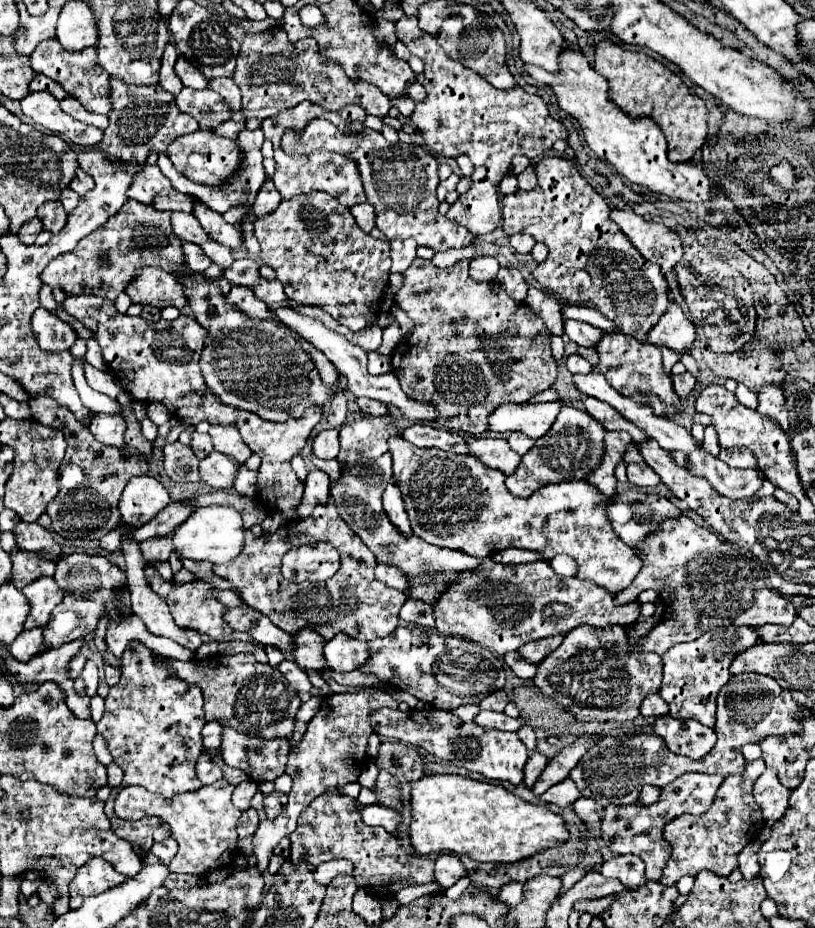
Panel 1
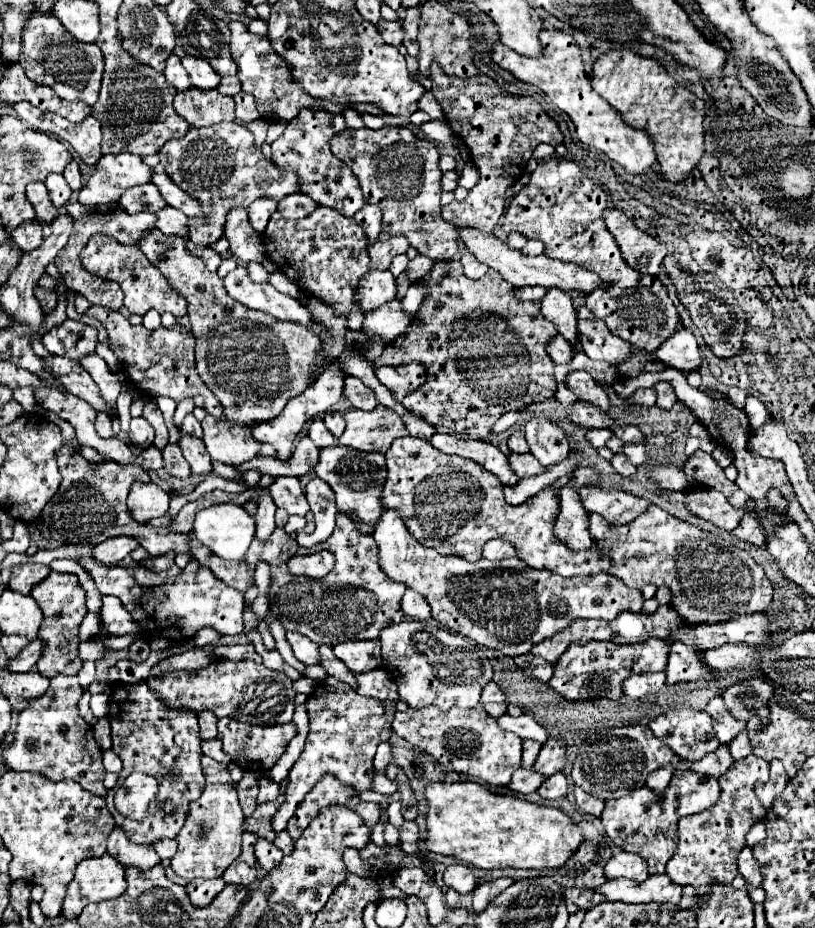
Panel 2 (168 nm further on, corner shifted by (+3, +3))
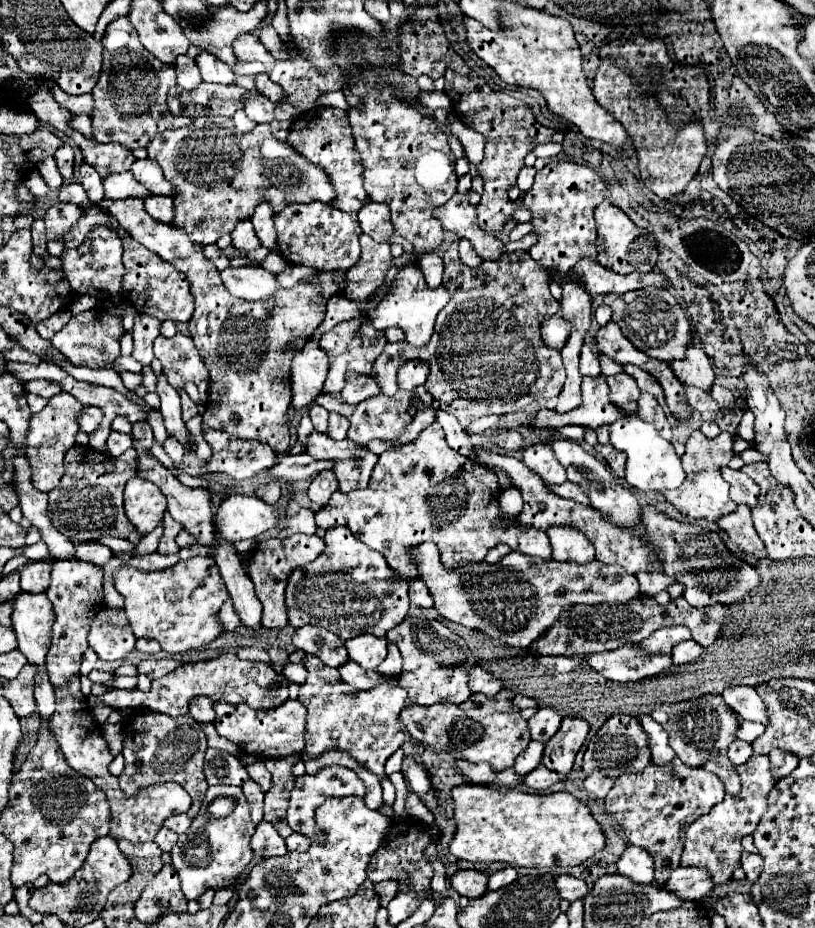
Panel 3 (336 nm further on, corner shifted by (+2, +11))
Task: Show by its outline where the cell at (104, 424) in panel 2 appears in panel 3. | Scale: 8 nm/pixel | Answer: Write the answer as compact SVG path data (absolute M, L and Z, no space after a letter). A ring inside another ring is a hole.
M84 407L84 413L80 415L80 429L84 433L92 433L100 427L104 413L98 407Z

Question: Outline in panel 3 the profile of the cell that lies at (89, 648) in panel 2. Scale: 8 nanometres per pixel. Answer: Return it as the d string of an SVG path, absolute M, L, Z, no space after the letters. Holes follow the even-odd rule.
M104 607L92 621L88 643L100 659L116 661L124 659L134 649L136 637L132 635L128 617L122 611Z

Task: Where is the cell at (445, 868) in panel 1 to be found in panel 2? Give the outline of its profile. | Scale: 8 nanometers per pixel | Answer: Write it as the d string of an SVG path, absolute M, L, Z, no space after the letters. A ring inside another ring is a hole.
M451 865L451 867L447 867L445 873L443 873L443 883L449 889L455 889L459 895L471 893L477 887L477 881L475 881L471 869L465 867L465 865Z

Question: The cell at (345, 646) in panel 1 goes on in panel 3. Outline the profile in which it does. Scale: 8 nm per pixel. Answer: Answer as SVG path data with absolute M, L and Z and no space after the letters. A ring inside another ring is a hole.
M358 635L346 641L348 647L348 657L356 661L364 669L376 669L384 657L386 657L386 647L388 641L384 637L374 637L374 635Z

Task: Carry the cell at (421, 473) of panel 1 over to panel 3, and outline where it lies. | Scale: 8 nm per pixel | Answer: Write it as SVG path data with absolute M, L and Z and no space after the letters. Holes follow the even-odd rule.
M438 423L428 425L414 441L400 445L398 449L388 449L380 455L378 465L374 467L372 479L368 489L362 491L352 491L352 493L340 493L336 491L332 495L332 503L328 507L320 509L316 513L316 525L322 529L334 527L334 525L348 525L352 533L366 543L370 549L380 551L386 559L388 565L394 571L400 571L404 579L412 581L416 579L416 567L408 555L408 549L422 543L422 541L434 541L440 549L442 563L446 567L462 567L466 563L476 563L482 561L486 551L498 543L506 543L510 549L520 551L522 555L528 557L538 557L538 559L552 559L552 547L550 539L544 531L536 527L522 527L520 517L508 519L502 517L500 511L500 485L498 485L498 475L484 465L476 465L468 457L456 453L444 439L444 431Z

